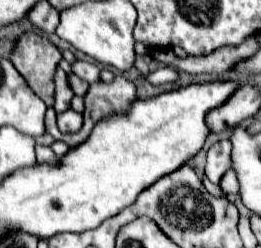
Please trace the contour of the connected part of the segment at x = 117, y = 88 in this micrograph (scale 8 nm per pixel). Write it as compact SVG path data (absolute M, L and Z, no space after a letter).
M115 77L113 83L95 83L89 87L85 95L85 111L83 111L83 127L77 133L62 133L57 126L57 113L53 107L48 107L45 116L45 130L57 141L67 143L71 149L79 147L93 131L93 127L115 113L127 113L129 107L137 101L135 85L125 77Z

